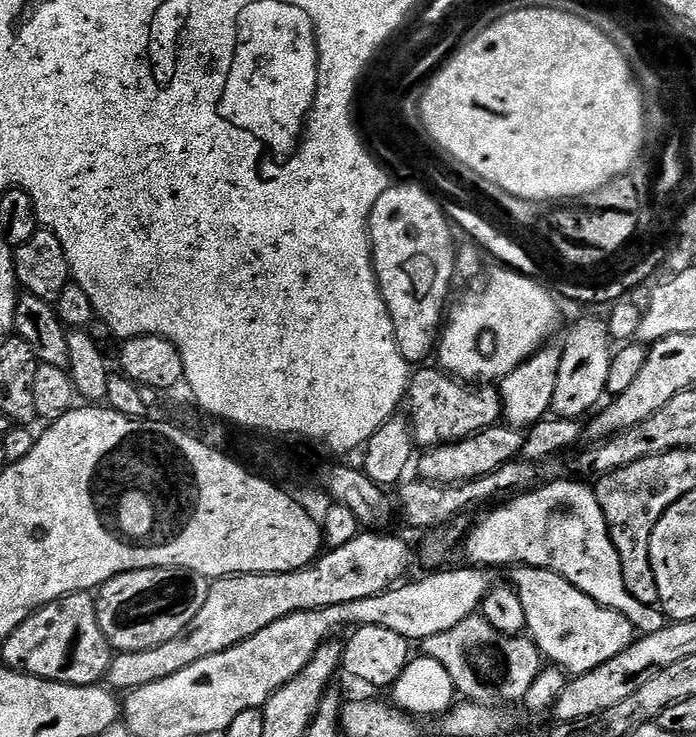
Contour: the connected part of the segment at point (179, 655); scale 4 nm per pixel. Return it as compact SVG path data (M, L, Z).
M376 530L361 531L350 542L346 542L346 546L338 546L325 551L316 563L293 572L275 572L274 574L257 574L255 576L225 576L224 579L215 581L208 589L208 597L202 610L198 610L198 614L188 623L188 629L181 636L162 646L154 646L150 650L122 652L113 655L112 664L108 668L106 677L107 687L120 694L130 693L138 686L150 686L150 682L170 678L170 674L178 674L178 670L186 670L186 666L190 666L210 654L225 652L238 642L246 642L246 638L258 634L258 630L266 630L266 626L270 626L270 622L278 622L295 612L317 612L326 606L338 606L342 602L358 602L362 598L370 598L374 594L385 592L403 577L400 575L408 568L407 546L398 537L388 535L392 534L381 534Z

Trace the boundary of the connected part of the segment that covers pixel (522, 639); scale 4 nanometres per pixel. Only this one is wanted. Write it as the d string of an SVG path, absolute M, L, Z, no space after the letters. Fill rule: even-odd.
M479 614L458 622L458 626L451 627L444 634L434 634L434 638L423 640L422 652L434 658L434 662L442 662L457 693L474 704L500 706L507 702L519 705L542 667L542 653L527 635L502 634Z

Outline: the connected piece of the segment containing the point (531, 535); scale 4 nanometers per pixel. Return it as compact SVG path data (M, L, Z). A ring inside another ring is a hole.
M552 480L549 484L542 484L513 495L509 504L500 504L493 512L486 513L464 540L464 556L468 559L465 561L488 570L507 569L509 566L550 570L566 578L566 582L582 590L582 594L594 598L594 602L622 614L640 636L662 630L666 623L663 611L657 605L638 602L638 598L633 598L630 590L626 590L626 582L622 582L622 564L618 562L618 550L614 550L606 526L606 514L602 514L602 506L598 506L595 487L591 483L579 484L576 480Z

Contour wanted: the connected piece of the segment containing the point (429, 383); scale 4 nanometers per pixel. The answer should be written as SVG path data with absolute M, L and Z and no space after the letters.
M417 367L411 373L406 393L406 415L412 430L412 439L419 447L421 444L421 449L453 444L501 423L504 407L499 387L473 386L455 376L449 376L439 367L428 367Z

